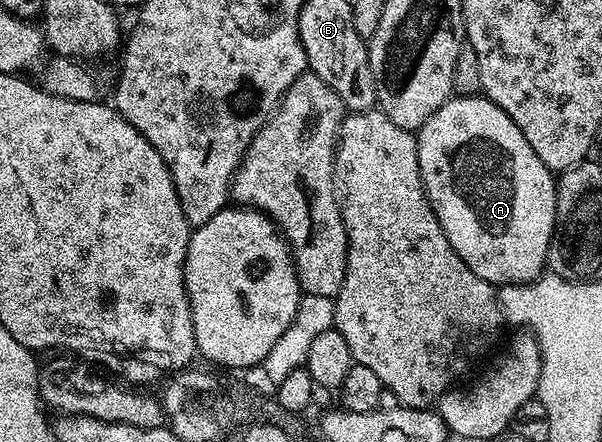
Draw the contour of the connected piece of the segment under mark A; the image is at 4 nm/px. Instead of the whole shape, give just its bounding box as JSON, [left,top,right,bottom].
[416,97,557,285]

